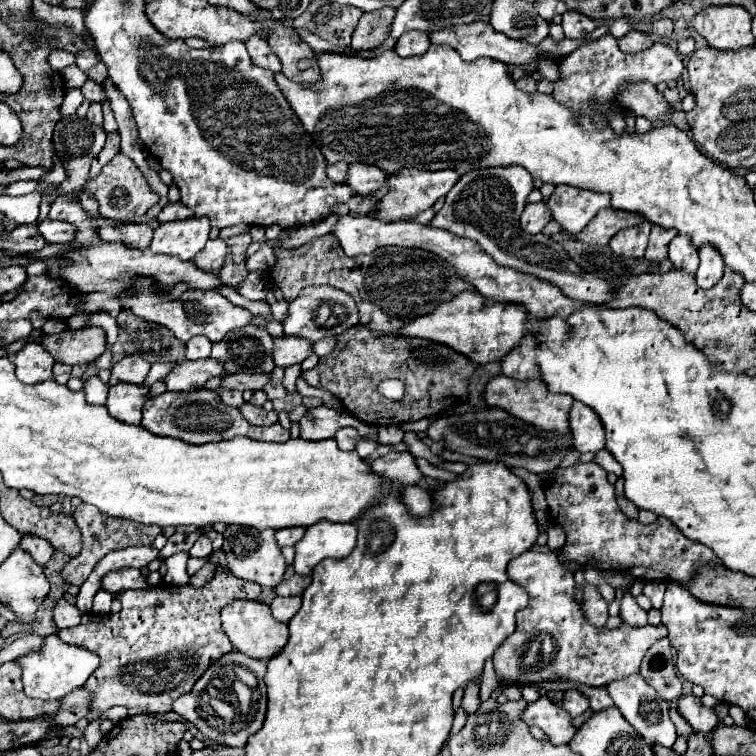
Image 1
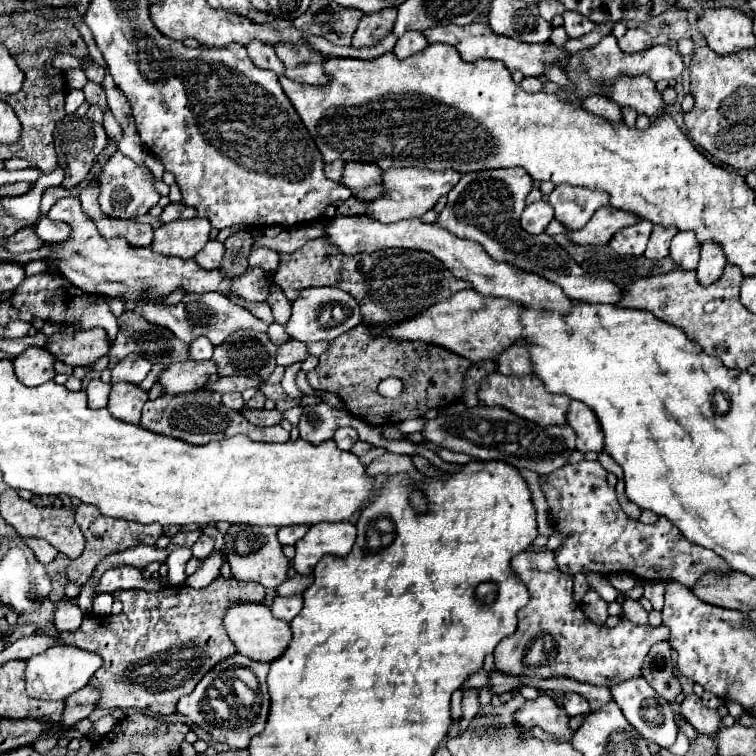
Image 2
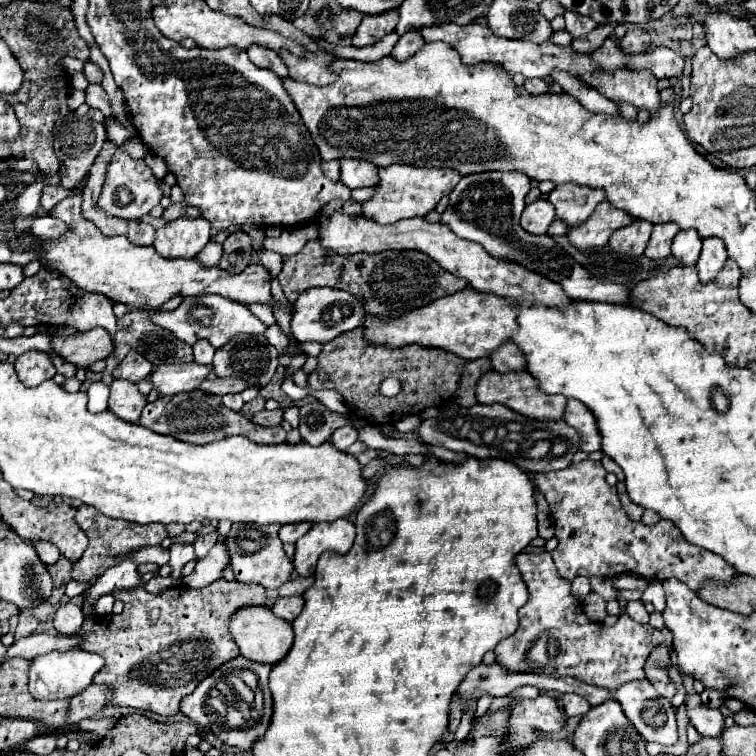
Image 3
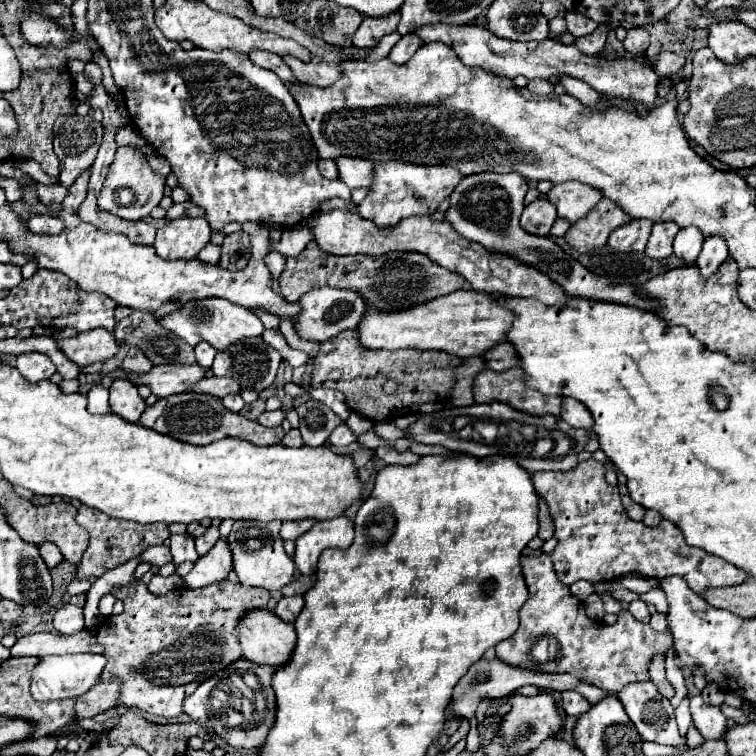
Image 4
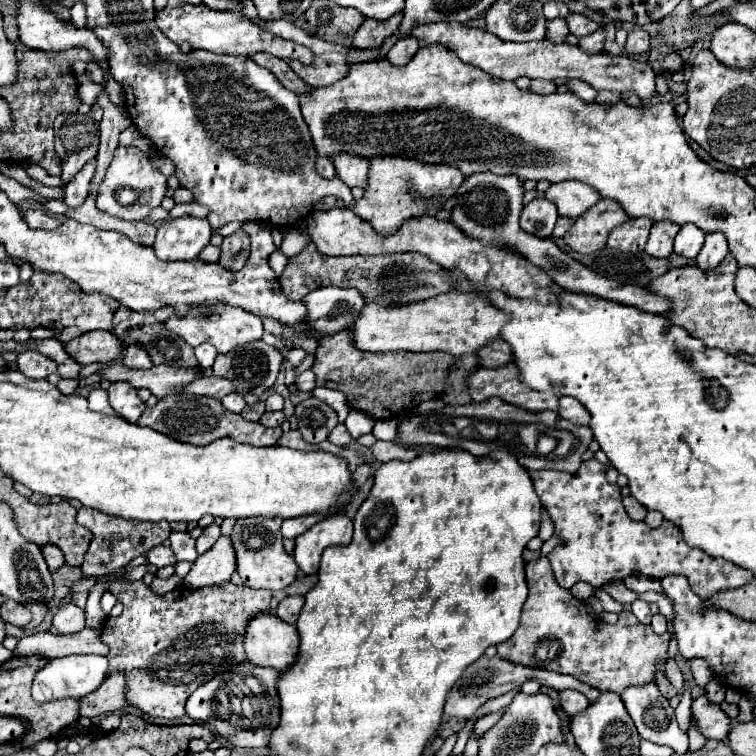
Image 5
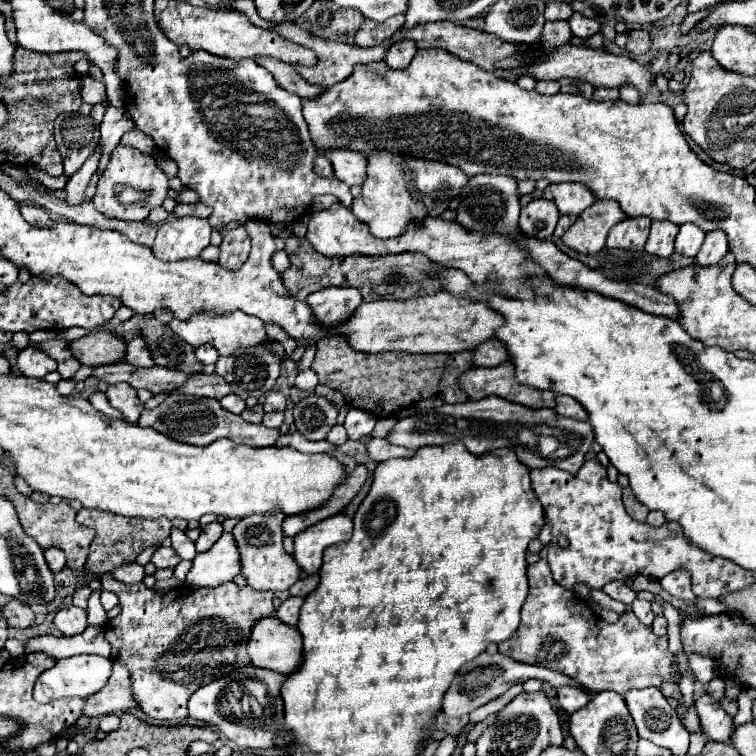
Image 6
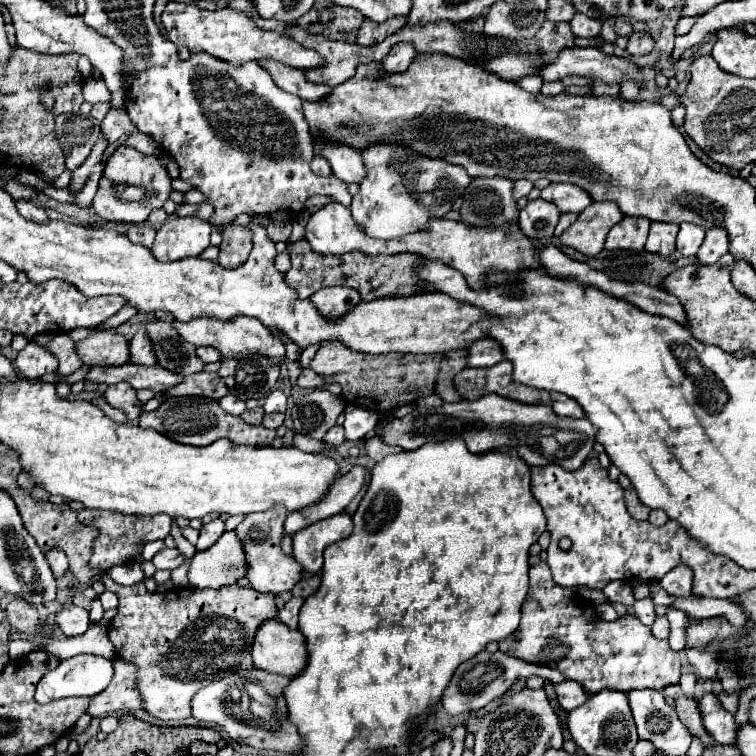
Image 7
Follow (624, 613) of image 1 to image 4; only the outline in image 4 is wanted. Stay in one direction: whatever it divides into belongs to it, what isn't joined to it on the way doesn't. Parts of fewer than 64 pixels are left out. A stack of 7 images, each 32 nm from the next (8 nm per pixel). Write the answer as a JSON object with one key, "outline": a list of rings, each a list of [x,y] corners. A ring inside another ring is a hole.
{"outline":[[[634,600],[634,602],[630,602],[628,610],[630,610],[630,614],[632,614],[636,620],[640,620],[640,622],[650,622],[650,612],[648,612],[648,604],[646,604],[646,602]]]}

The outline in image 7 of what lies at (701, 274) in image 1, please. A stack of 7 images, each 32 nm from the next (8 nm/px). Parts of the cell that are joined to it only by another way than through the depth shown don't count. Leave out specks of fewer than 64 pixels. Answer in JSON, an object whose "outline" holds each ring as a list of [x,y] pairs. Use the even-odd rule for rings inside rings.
{"outline":[[[712,228],[706,232],[706,238],[700,246],[698,260],[700,264],[714,264],[728,252],[728,232],[722,228]]]}

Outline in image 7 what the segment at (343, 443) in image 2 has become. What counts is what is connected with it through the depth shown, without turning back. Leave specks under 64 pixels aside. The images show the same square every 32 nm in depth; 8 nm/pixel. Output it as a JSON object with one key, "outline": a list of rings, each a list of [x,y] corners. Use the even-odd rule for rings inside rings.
{"outline":[[[334,426],[334,428],[330,428],[330,430],[326,432],[326,436],[324,436],[324,442],[330,444],[330,446],[338,446],[338,444],[342,444],[342,442],[344,442],[344,428],[342,428],[342,426]]]}

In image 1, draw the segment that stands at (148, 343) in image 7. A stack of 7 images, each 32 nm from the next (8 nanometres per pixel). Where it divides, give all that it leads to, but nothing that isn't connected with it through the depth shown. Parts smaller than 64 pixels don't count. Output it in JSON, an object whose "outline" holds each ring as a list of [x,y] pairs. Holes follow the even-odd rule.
{"outline":[[[126,356],[118,364],[112,366],[110,384],[118,382],[130,382],[130,384],[142,384],[146,374],[150,370],[149,362],[142,360],[140,356]]]}

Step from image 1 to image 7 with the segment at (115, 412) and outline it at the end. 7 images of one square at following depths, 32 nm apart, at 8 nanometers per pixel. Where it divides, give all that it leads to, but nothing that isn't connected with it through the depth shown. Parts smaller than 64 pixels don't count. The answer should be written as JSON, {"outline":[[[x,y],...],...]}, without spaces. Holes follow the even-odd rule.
{"outline":[[[128,382],[108,386],[108,390],[104,392],[104,398],[112,408],[120,408],[130,422],[134,422],[140,416],[142,402],[136,398],[136,390]]]}

